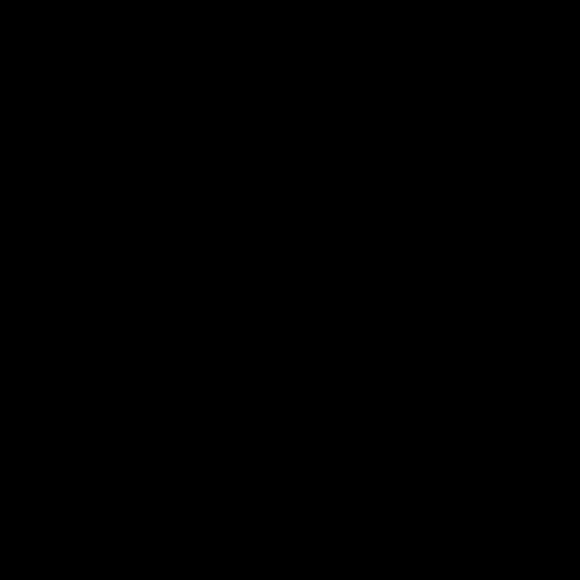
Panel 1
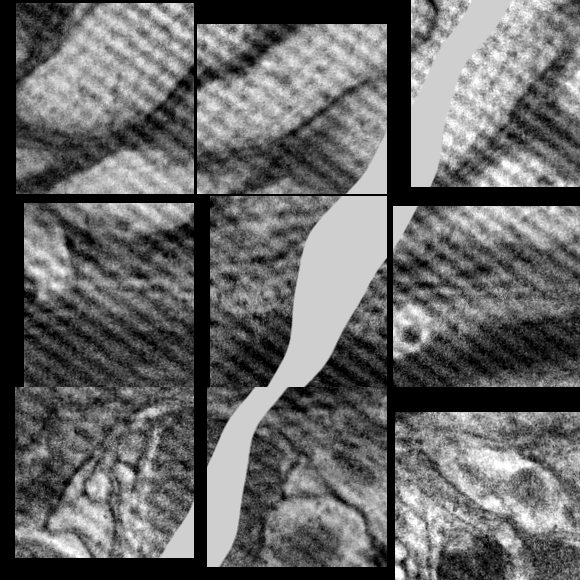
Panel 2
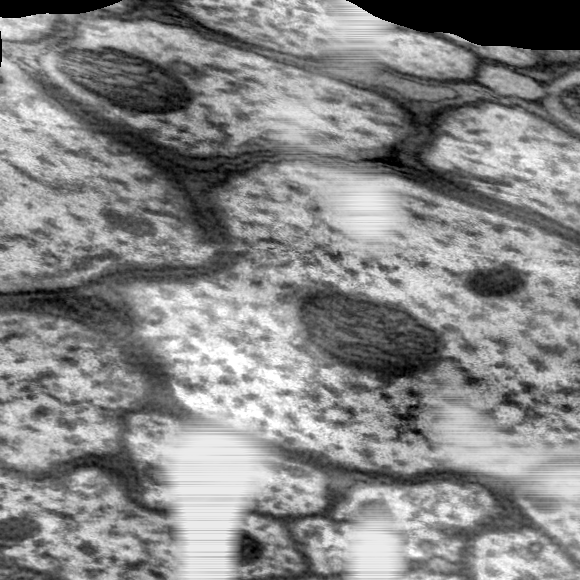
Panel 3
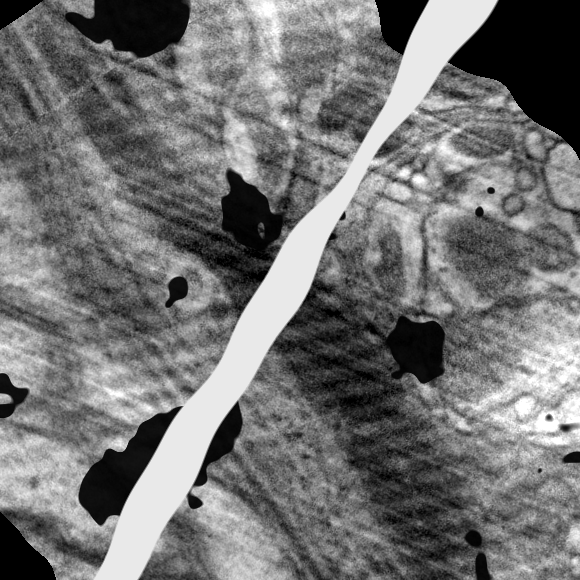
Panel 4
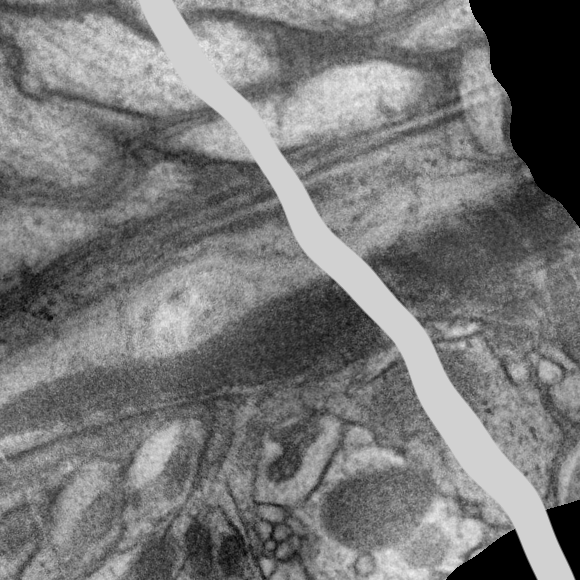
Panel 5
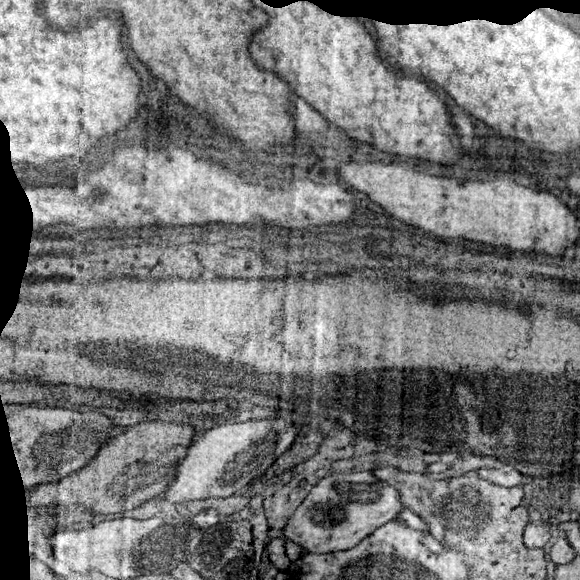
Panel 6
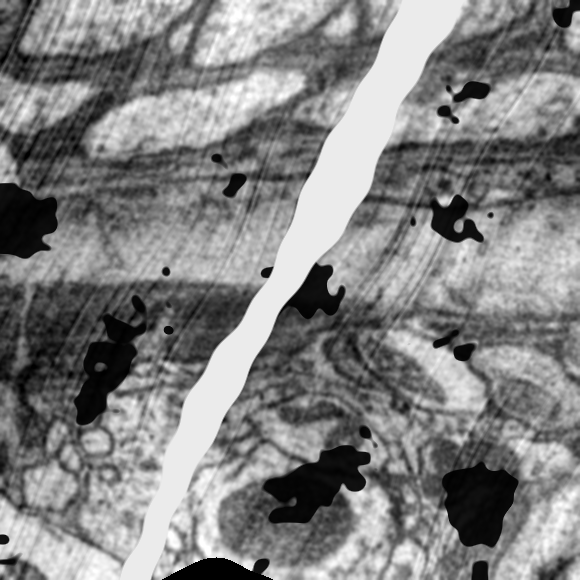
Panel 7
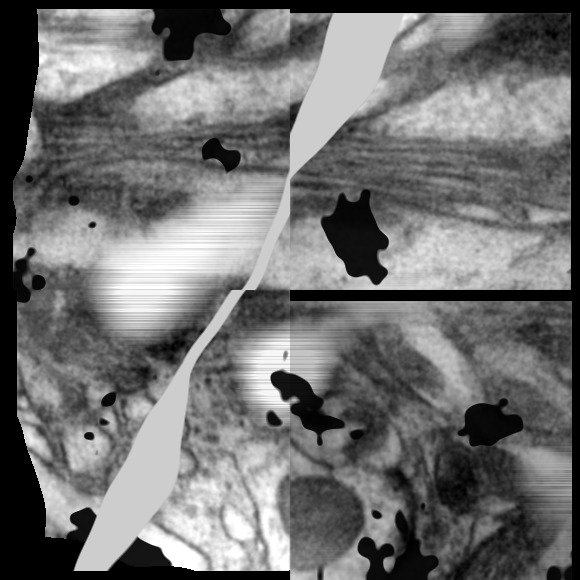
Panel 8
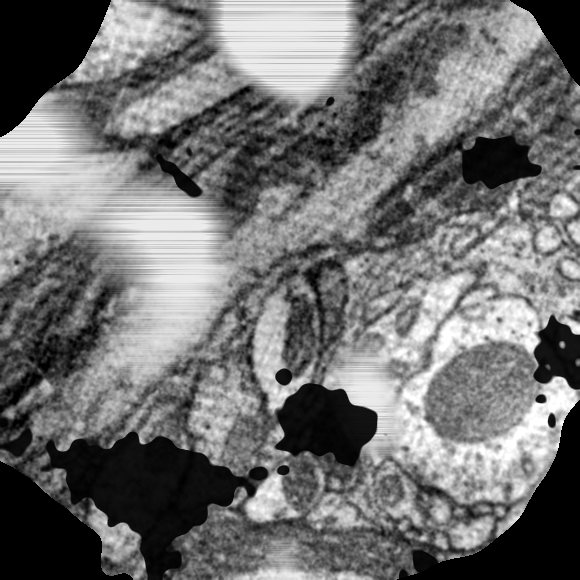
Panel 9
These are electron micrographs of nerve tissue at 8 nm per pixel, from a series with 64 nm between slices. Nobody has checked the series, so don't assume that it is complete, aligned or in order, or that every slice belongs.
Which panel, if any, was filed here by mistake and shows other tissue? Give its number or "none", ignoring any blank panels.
3

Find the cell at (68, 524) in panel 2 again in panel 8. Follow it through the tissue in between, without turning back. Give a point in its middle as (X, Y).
(86, 448)

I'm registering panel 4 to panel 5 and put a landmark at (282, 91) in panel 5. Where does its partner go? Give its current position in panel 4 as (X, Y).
(181, 528)

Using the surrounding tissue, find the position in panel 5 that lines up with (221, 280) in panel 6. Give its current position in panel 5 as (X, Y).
(88, 301)

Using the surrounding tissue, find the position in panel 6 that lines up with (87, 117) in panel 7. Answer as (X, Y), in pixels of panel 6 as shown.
(557, 198)

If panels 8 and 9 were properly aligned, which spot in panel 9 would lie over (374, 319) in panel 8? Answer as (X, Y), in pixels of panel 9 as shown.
(295, 292)

